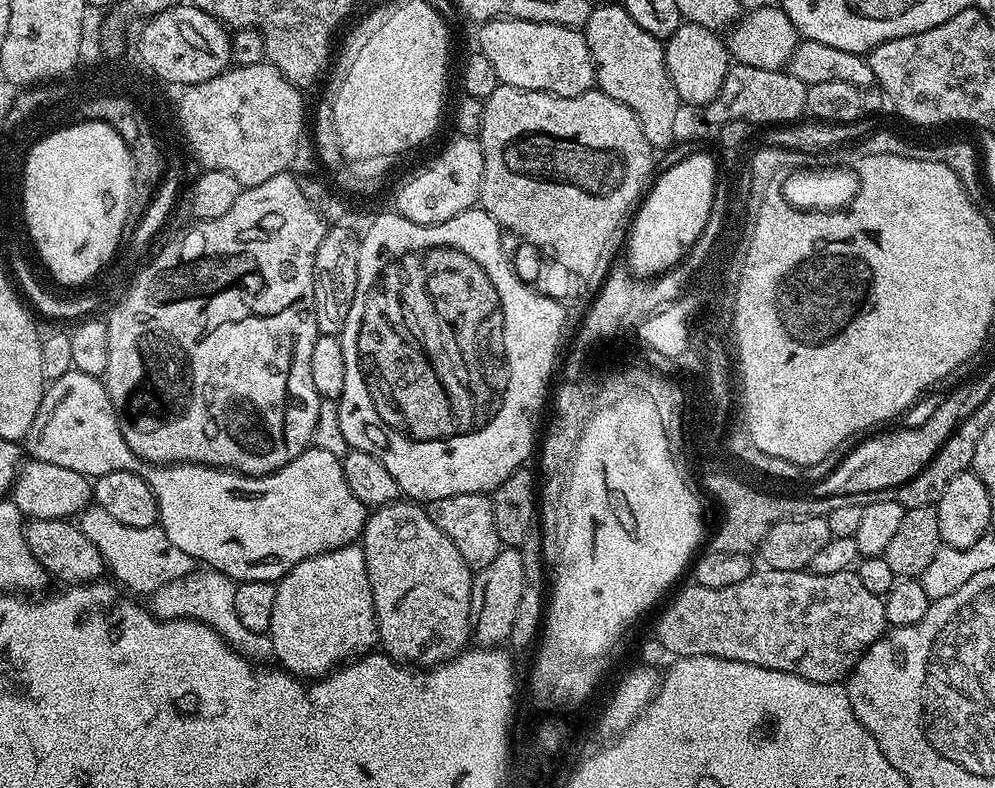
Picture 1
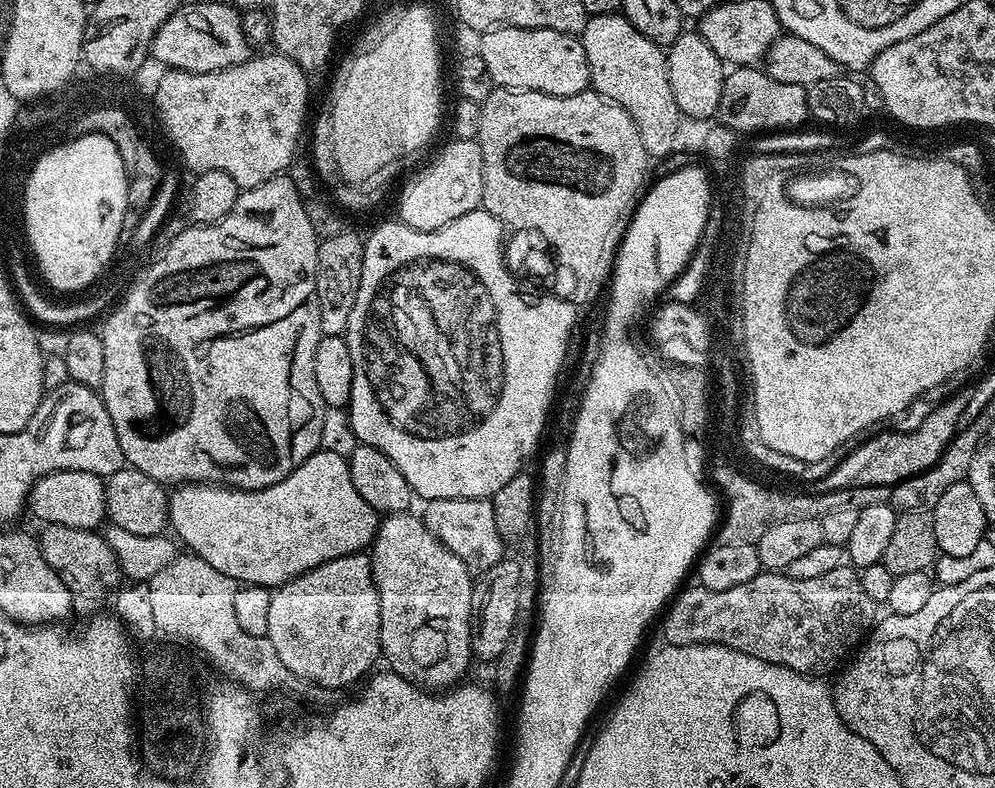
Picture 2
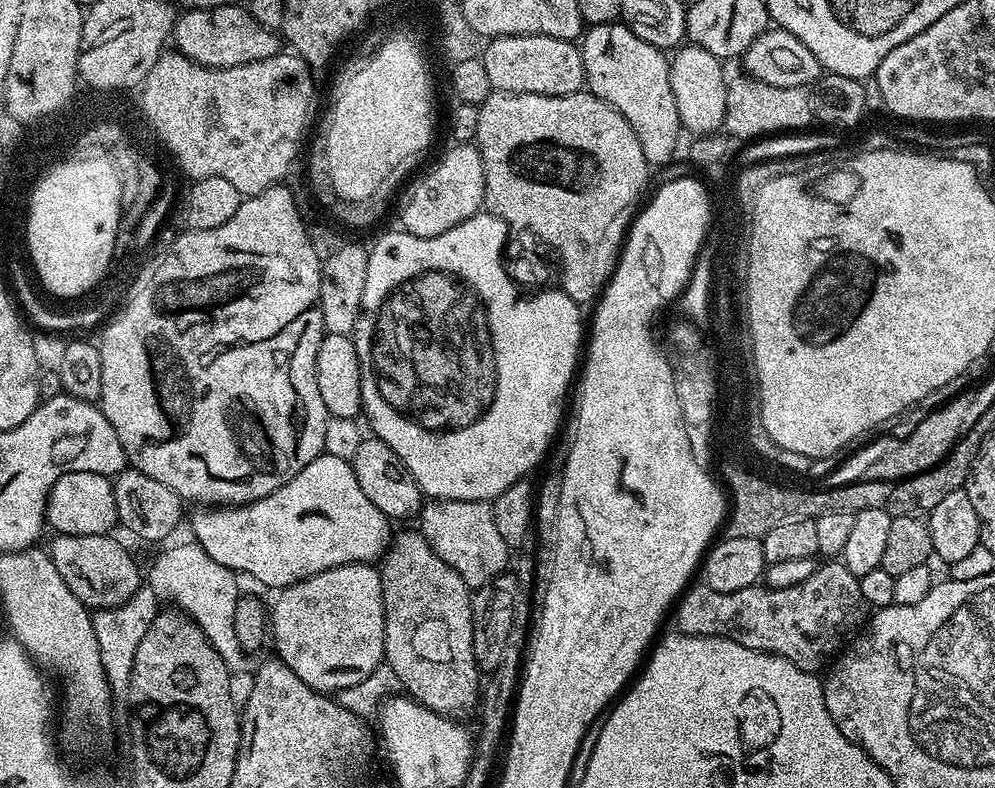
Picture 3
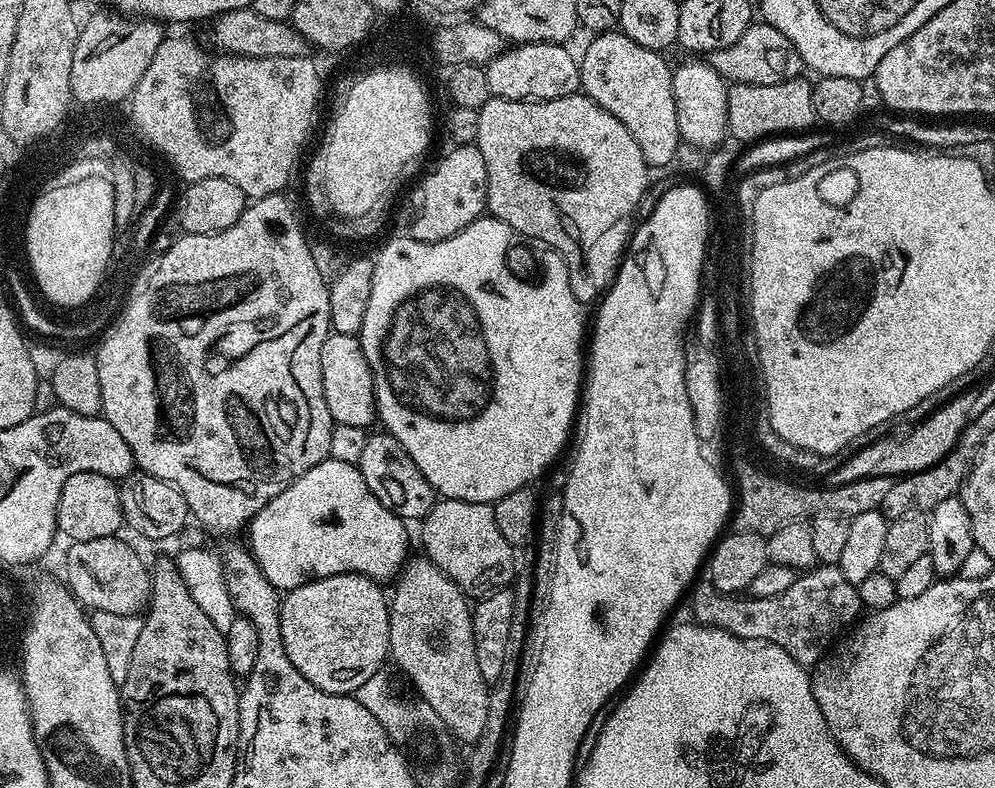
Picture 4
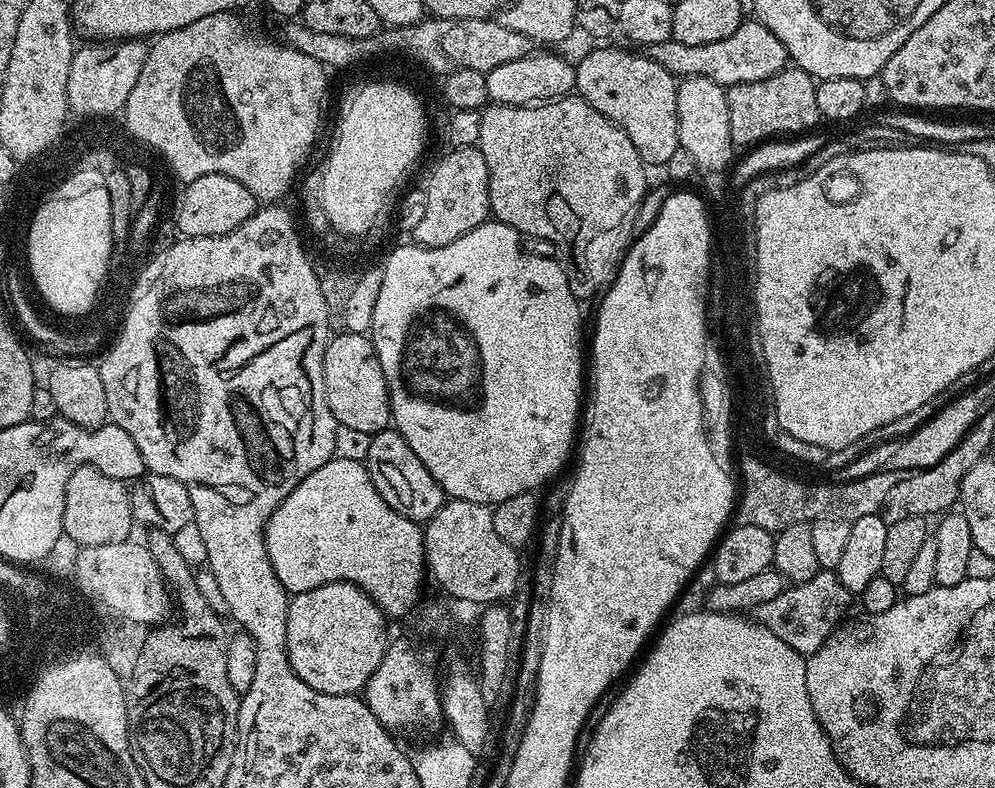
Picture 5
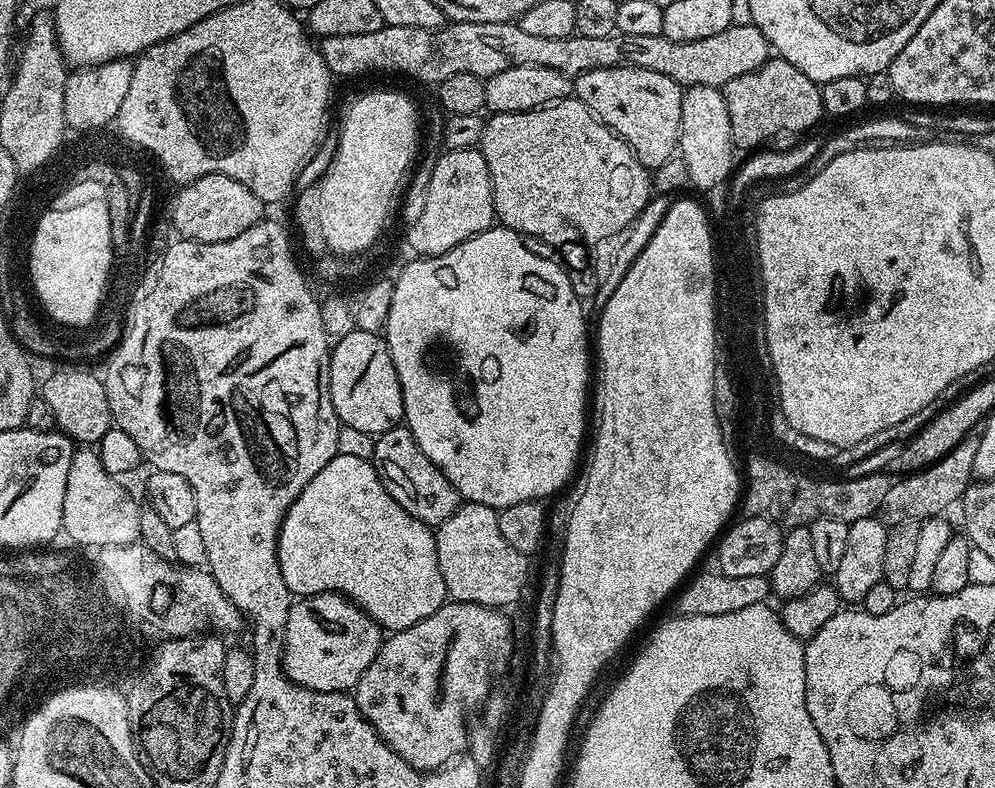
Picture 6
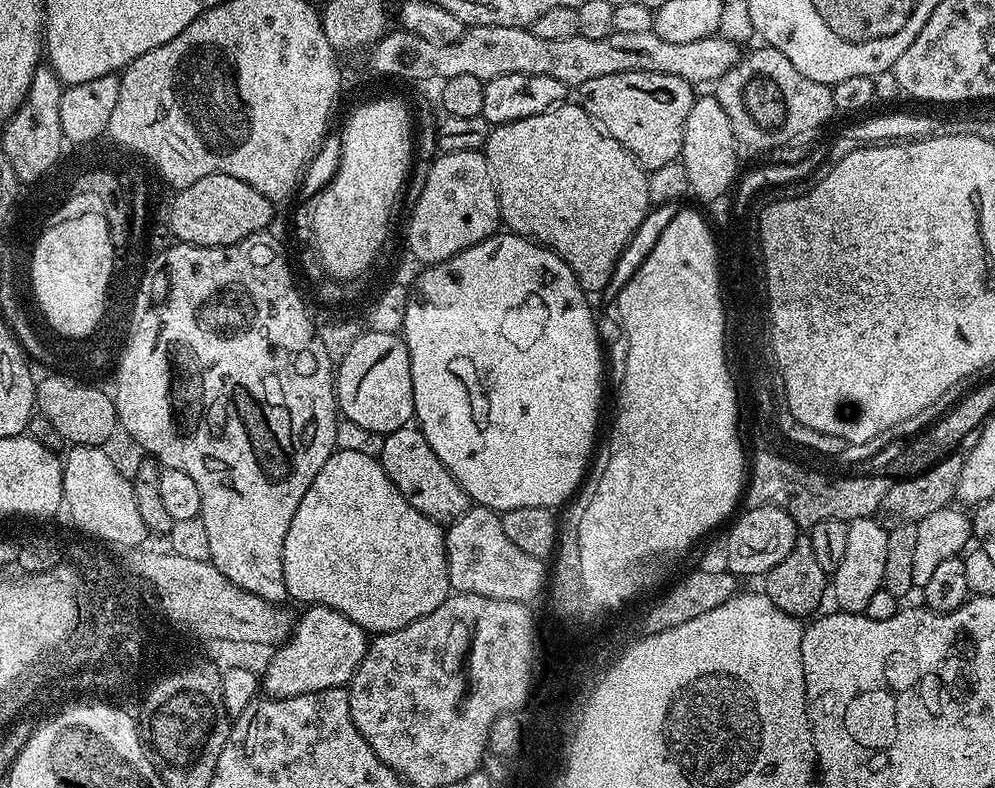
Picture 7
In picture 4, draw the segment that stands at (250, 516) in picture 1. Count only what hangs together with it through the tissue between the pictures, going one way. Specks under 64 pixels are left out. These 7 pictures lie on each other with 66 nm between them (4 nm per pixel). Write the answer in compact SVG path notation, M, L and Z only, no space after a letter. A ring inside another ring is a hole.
M327 459L318 466L306 470L278 498L274 498L247 525L248 544L256 565L266 574L266 578L281 593L293 592L298 586L309 584L312 580L321 580L343 572L358 572L377 582L395 581L401 569L409 559L409 525L395 512L386 510L378 498L366 486L359 467L350 462L338 462Z

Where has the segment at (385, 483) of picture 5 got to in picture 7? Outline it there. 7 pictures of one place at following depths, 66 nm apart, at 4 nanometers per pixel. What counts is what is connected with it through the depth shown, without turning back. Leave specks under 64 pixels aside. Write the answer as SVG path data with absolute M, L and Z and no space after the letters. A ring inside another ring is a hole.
M409 426L387 433L378 459L386 470L390 482L398 486L402 498L406 498L406 502L410 502L414 510L426 514L426 518L436 521L441 526L447 526L468 511L470 501L466 490L462 490L462 486L450 474L450 470L442 466L438 454L430 450L419 427Z

